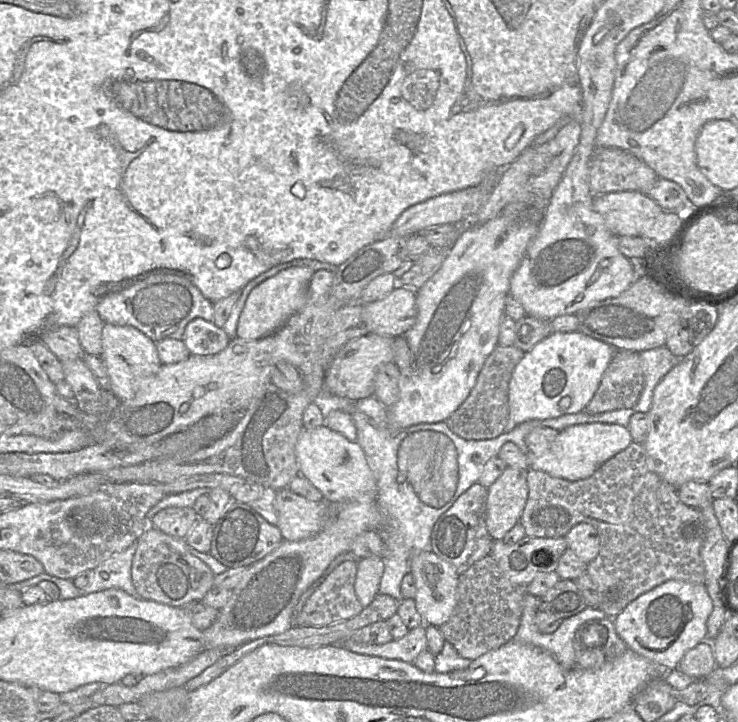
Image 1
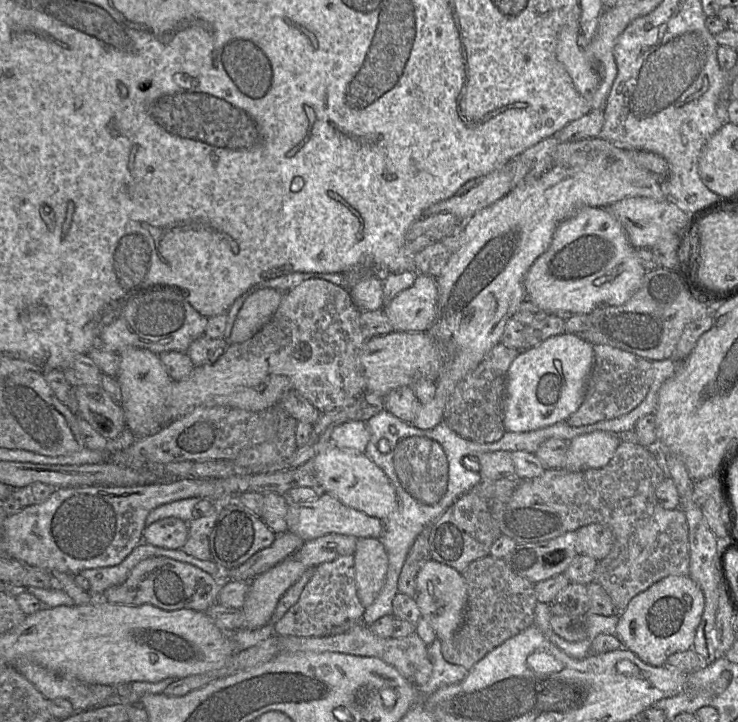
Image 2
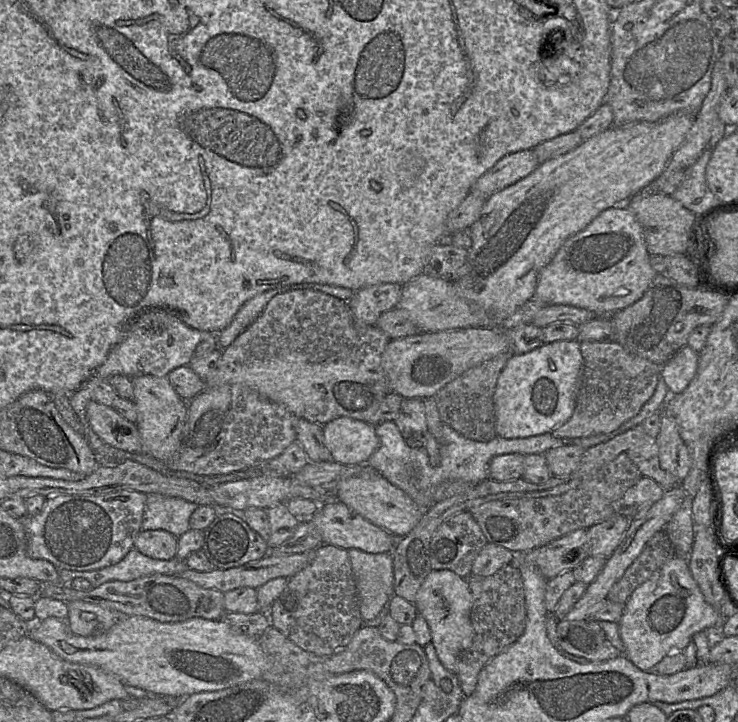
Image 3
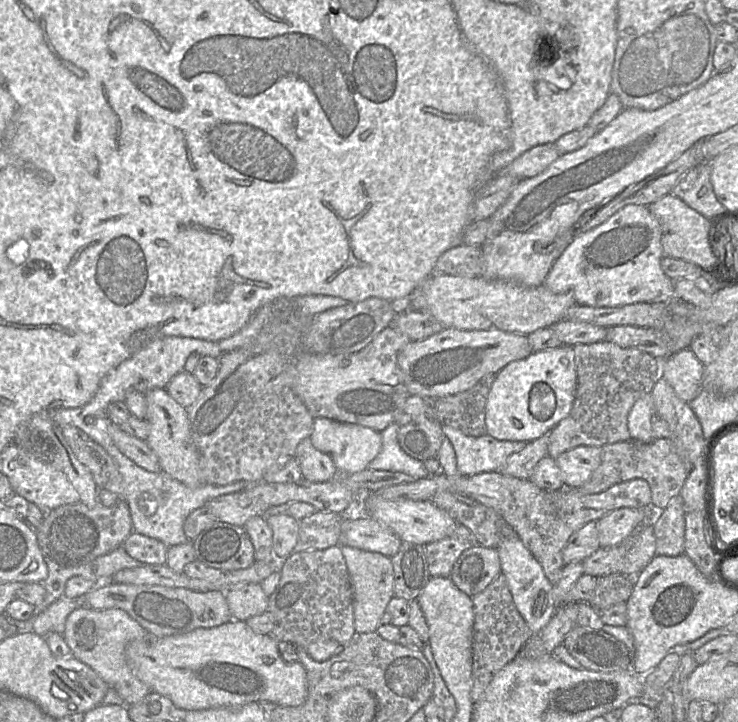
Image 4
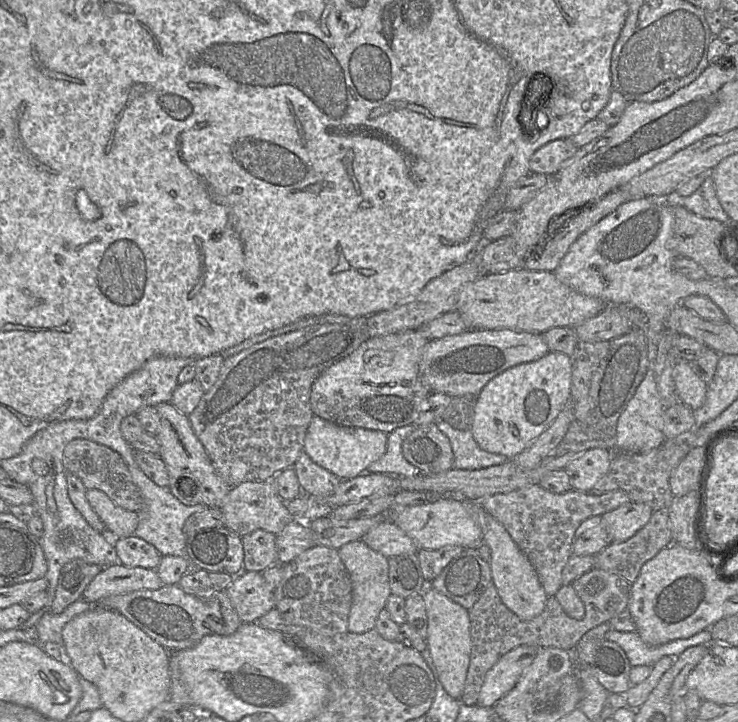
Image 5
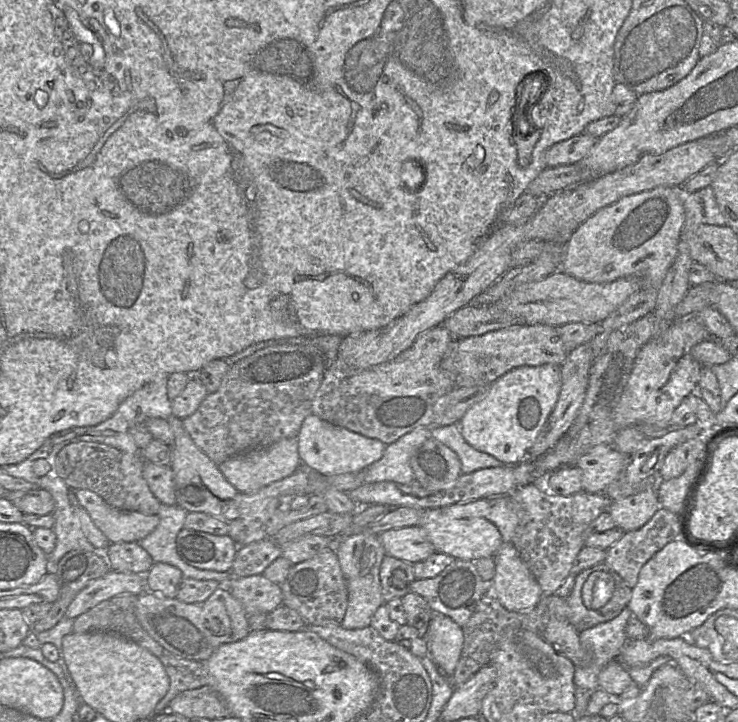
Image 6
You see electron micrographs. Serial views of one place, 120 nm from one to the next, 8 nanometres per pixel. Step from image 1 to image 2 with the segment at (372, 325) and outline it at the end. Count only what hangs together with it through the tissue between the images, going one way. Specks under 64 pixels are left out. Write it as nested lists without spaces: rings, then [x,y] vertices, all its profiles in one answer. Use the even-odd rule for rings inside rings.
[[[417,273],[413,285],[382,310],[396,332],[428,332],[436,318],[437,300],[436,279]]]

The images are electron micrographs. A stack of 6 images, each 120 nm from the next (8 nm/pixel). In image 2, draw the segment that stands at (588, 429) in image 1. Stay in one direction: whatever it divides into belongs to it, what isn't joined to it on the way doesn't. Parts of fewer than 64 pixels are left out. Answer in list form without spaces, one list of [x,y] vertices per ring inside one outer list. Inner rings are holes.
[[[602,430],[576,436],[568,442],[563,468],[570,471],[602,468],[609,463],[620,443],[617,433]]]

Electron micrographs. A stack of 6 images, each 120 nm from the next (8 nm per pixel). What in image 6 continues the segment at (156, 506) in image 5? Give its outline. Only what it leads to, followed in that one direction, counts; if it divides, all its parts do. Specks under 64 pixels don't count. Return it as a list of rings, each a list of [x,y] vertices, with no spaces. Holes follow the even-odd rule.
[[[162,504],[157,513],[159,524],[144,539],[138,541],[152,557],[154,563],[166,563],[181,570],[184,578],[196,580],[216,580],[221,585],[226,585],[231,579],[231,572],[217,572],[202,570],[190,566],[179,556],[176,548],[178,533],[184,528],[184,521],[188,511],[178,505],[169,506]]]

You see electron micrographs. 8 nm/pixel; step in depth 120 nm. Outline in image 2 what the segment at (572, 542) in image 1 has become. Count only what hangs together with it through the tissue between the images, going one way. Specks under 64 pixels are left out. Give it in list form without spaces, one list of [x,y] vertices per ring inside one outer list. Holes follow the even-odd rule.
[[[592,523],[575,531],[575,541],[578,554],[590,556],[599,561],[609,554],[614,536],[609,527]]]

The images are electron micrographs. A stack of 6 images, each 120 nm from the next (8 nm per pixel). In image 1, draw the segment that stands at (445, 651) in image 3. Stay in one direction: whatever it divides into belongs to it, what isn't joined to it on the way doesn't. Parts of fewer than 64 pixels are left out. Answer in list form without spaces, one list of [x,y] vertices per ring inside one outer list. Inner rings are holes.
[[[420,551],[411,559],[411,571],[415,580],[416,595],[414,597],[416,609],[425,625],[440,627],[451,617],[458,594],[458,573],[449,562],[439,558],[432,551]]]

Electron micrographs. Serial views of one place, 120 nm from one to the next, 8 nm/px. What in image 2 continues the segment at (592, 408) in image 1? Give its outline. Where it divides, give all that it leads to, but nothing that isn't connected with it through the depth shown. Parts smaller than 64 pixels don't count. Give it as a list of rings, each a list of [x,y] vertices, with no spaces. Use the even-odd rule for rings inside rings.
[[[594,344],[593,352],[594,362],[587,379],[584,399],[578,410],[565,421],[572,427],[585,426],[629,413],[645,399],[653,381],[653,368],[647,359],[605,344]]]

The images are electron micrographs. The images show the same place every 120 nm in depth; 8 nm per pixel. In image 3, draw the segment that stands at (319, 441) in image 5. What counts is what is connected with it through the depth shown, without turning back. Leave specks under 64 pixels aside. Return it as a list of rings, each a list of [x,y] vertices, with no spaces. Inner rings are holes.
[[[349,417],[324,424],[323,438],[330,459],[348,466],[366,464],[379,446],[374,425]]]

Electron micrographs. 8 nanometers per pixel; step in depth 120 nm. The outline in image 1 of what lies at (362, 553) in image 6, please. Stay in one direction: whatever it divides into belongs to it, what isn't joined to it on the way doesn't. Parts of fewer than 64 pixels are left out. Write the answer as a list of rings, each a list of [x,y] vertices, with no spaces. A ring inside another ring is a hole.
[[[365,557],[358,561],[355,594],[363,608],[367,607],[378,594],[383,573],[383,557]]]

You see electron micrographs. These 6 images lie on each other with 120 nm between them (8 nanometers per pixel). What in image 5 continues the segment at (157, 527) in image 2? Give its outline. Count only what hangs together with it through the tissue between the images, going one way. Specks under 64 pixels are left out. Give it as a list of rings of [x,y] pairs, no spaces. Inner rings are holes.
[[[136,535],[114,539],[113,543],[120,564],[125,567],[155,570],[161,561],[162,555],[159,551]]]

